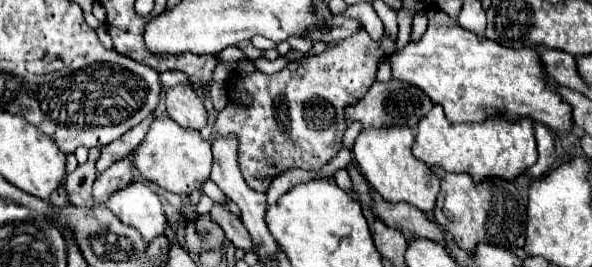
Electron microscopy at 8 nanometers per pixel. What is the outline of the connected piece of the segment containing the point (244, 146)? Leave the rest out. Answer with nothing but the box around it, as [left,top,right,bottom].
[214,28,396,192]

